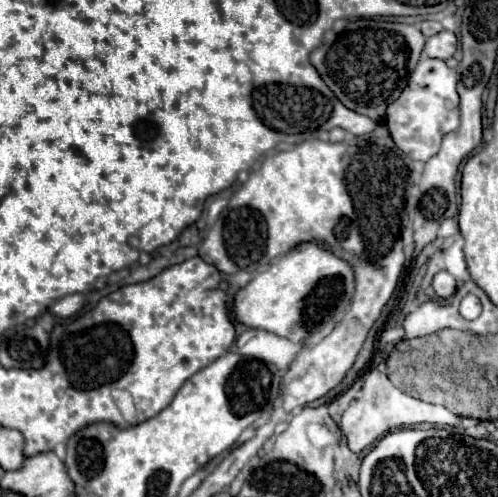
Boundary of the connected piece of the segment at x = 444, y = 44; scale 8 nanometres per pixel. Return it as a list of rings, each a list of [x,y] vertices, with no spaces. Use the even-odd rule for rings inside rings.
[[[441,30],[439,34],[427,38],[427,42],[425,42],[425,54],[429,58],[447,60],[455,54],[455,50],[457,50],[457,36],[449,30]]]

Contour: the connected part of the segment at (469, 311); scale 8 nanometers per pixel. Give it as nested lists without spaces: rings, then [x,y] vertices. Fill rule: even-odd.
[[[467,294],[461,302],[461,316],[465,316],[467,320],[475,320],[481,314],[481,302],[477,296]]]

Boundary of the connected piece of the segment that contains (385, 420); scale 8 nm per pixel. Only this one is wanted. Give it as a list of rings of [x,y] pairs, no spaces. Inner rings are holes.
[[[373,374],[369,378],[365,378],[363,382],[365,386],[365,400],[357,400],[357,404],[351,404],[341,418],[341,430],[349,442],[349,448],[353,452],[361,452],[367,446],[371,446],[375,440],[379,440],[381,436],[385,436],[391,430],[397,428],[413,428],[415,424],[421,422],[433,422],[438,427],[447,427],[448,412],[451,412],[445,406],[436,404],[427,404],[423,400],[417,400],[413,396],[403,394],[397,386],[393,386],[389,382],[389,378],[385,374]]]

